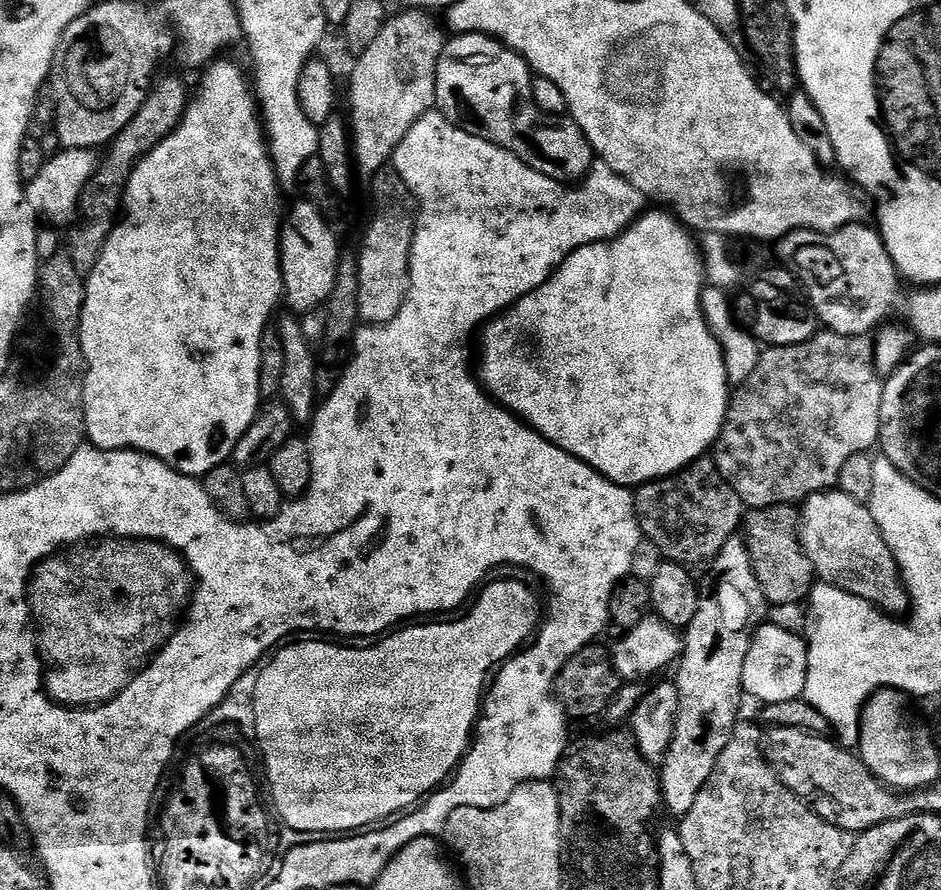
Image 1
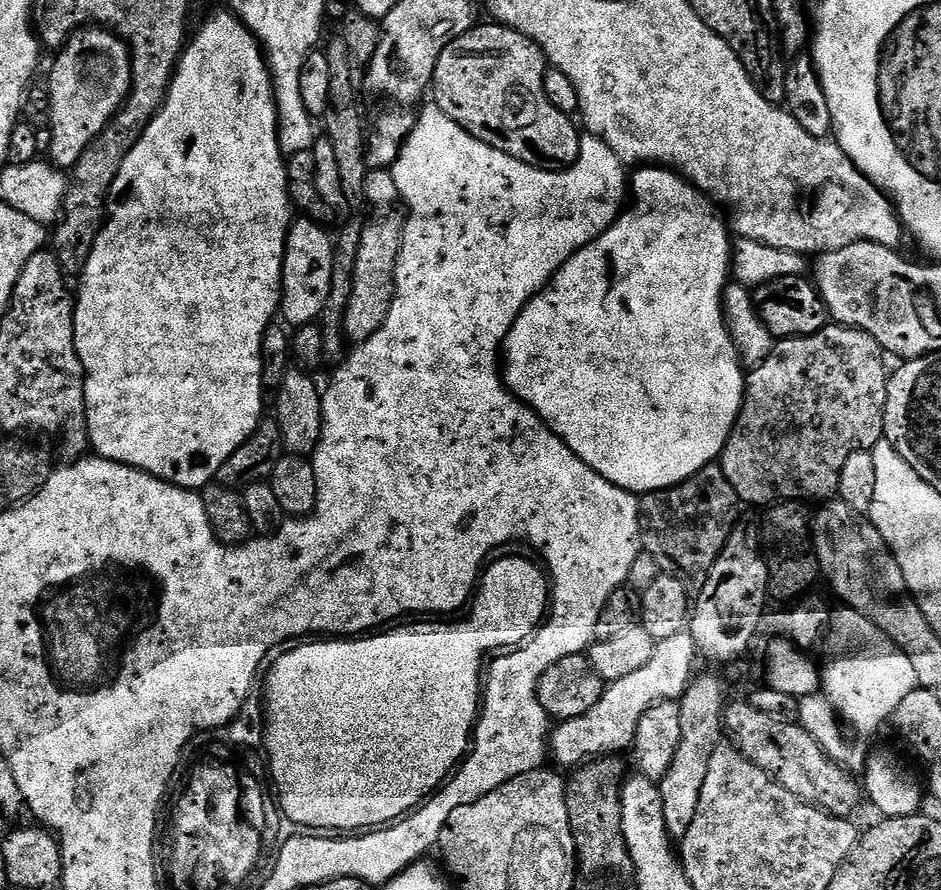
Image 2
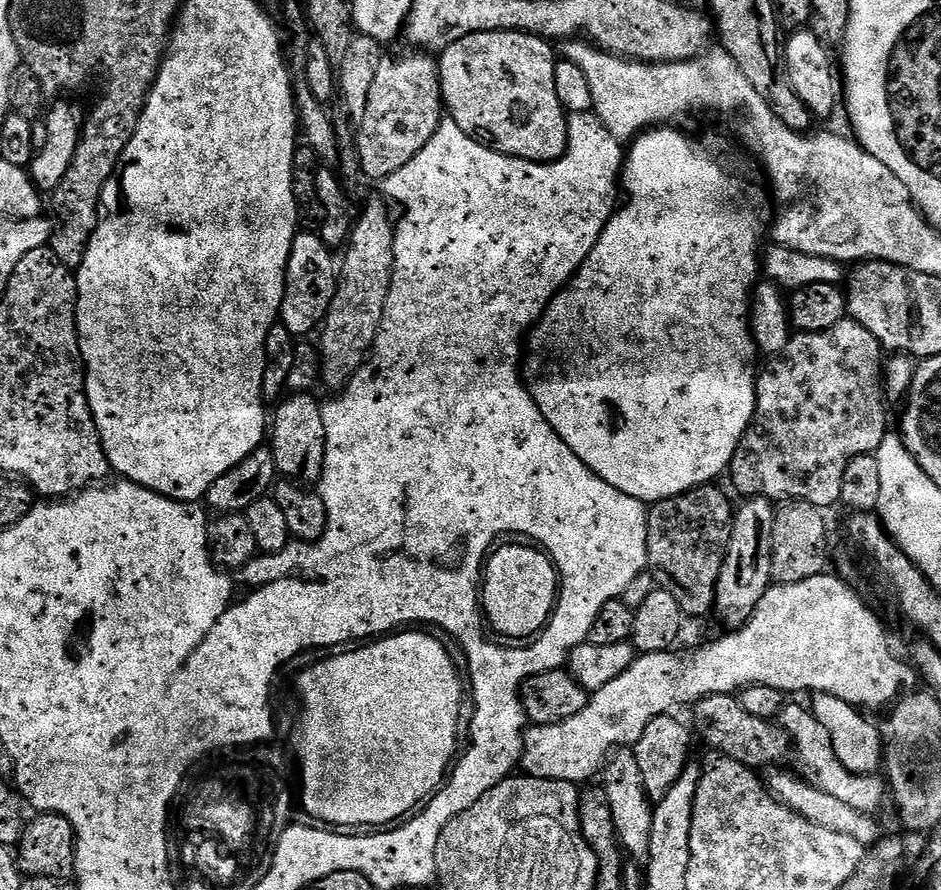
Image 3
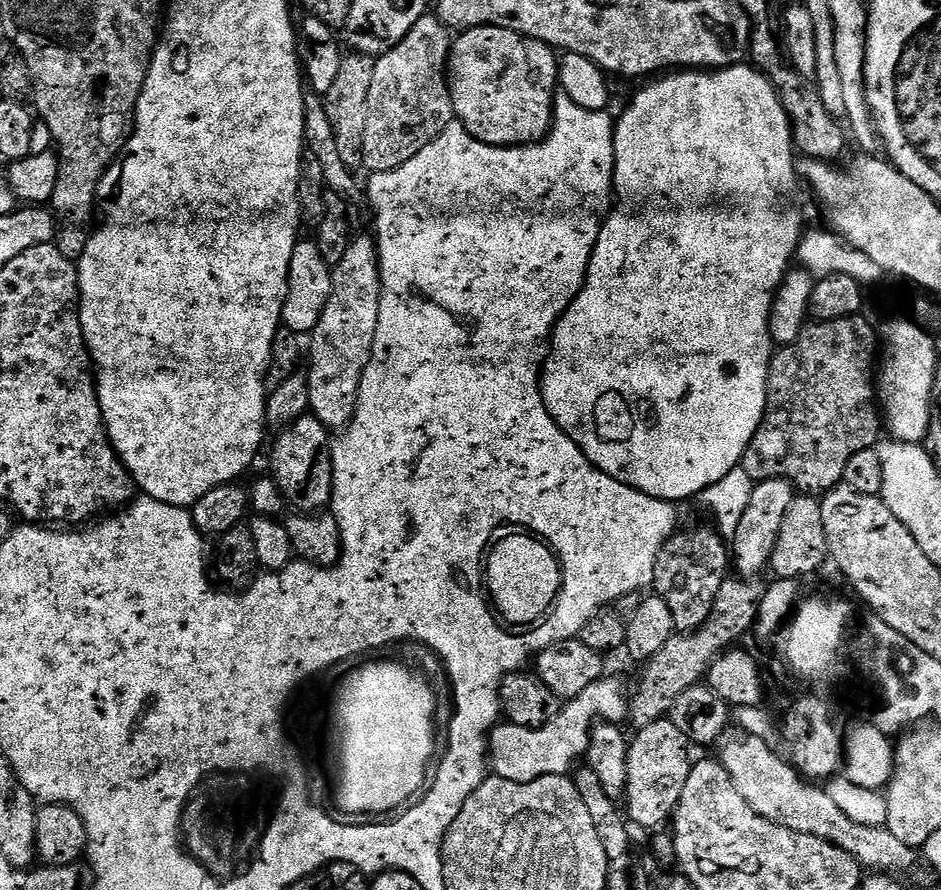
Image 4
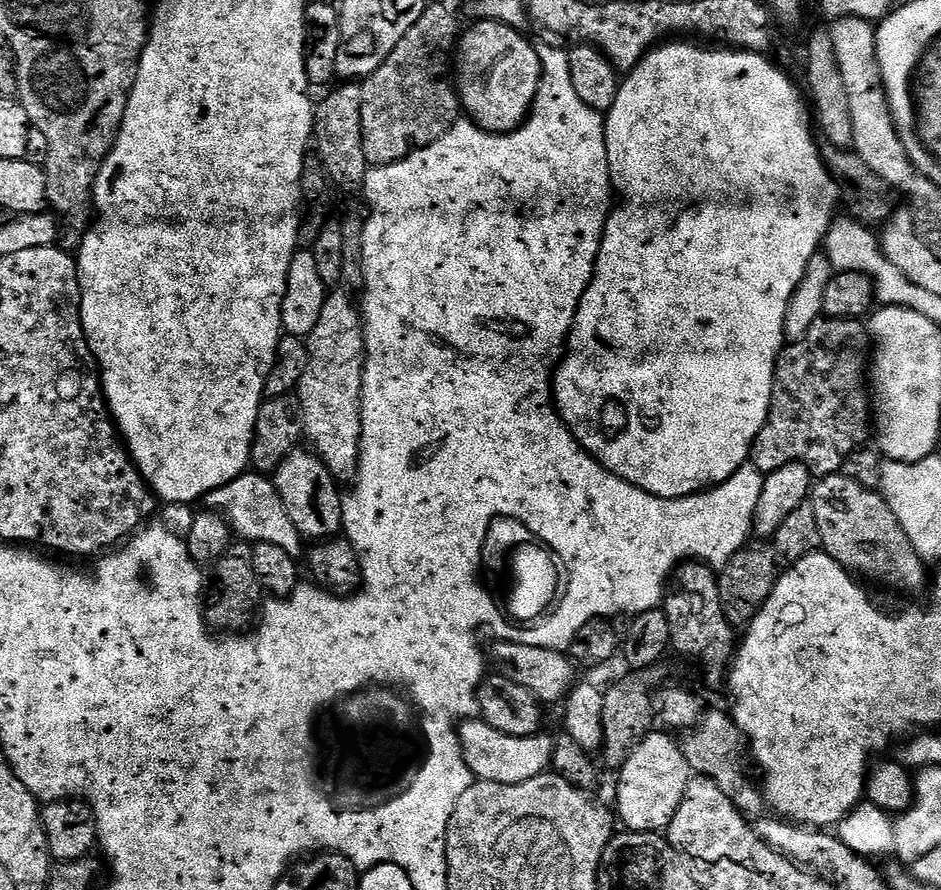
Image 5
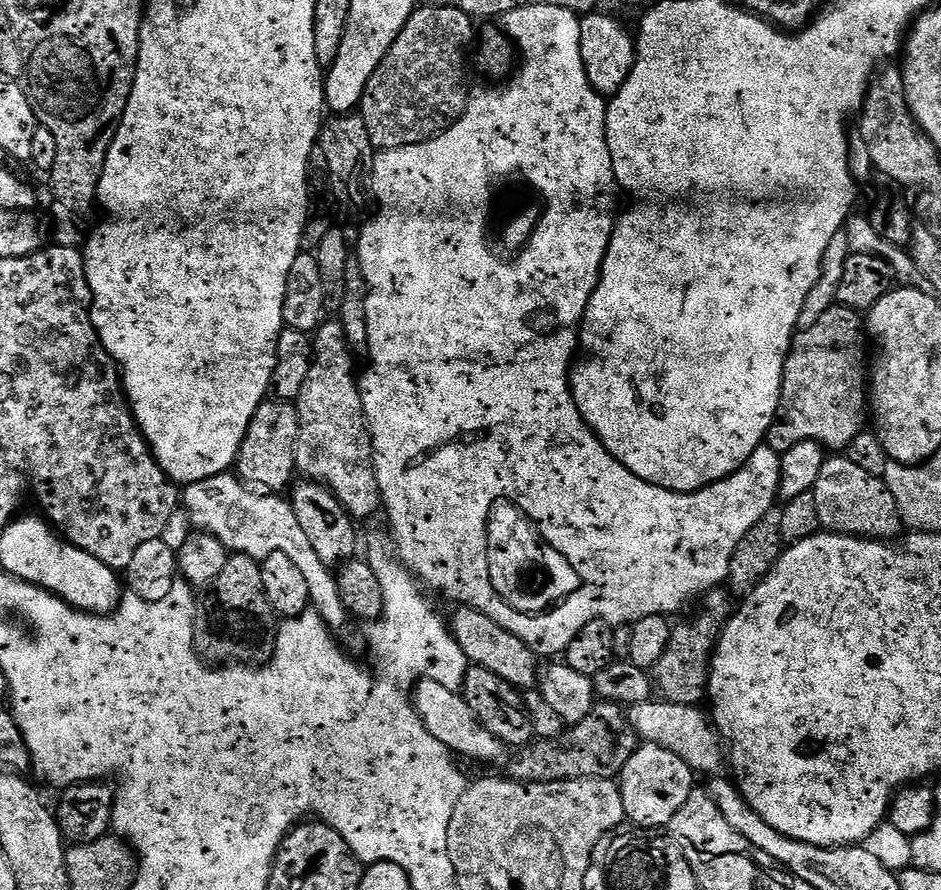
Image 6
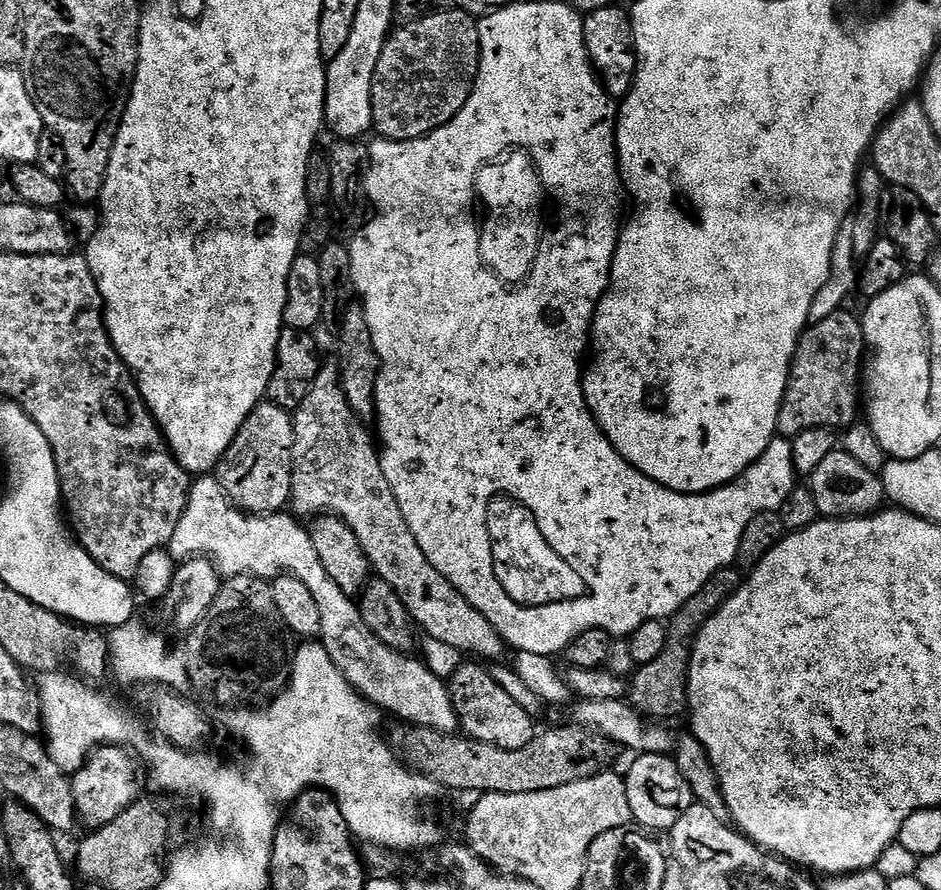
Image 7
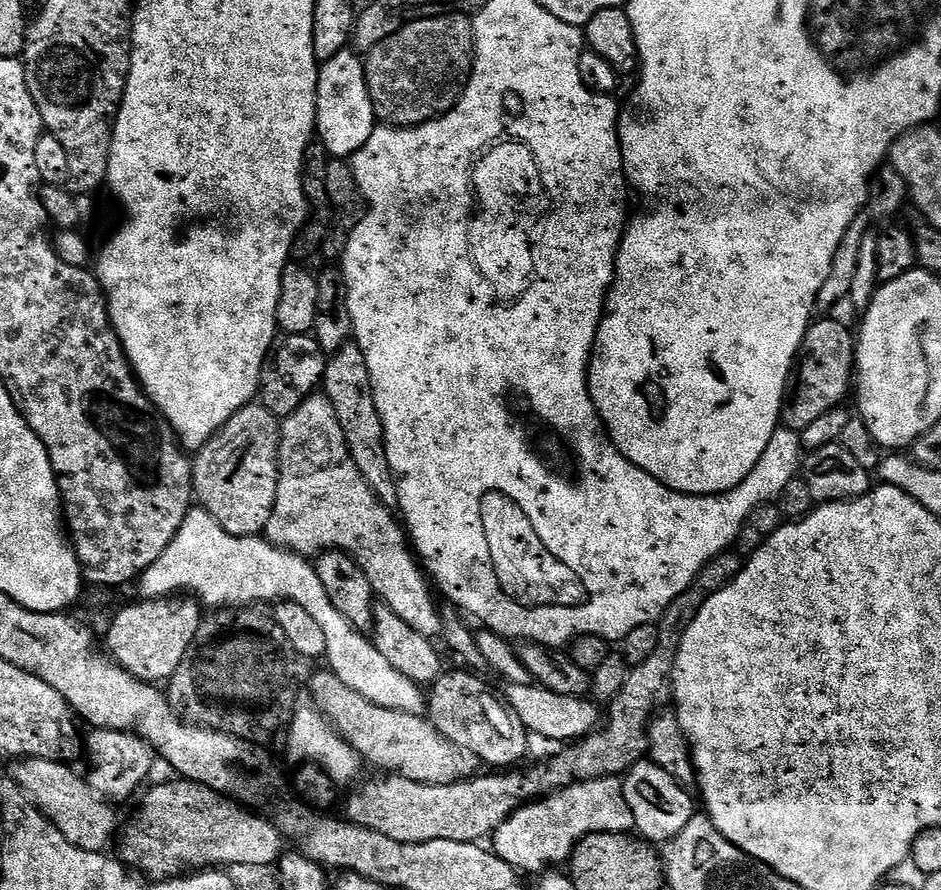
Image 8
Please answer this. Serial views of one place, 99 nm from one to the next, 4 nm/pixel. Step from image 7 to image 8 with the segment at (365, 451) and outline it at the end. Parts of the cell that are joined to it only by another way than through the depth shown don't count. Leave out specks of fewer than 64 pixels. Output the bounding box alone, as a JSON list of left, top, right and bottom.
[266,394,440,638]

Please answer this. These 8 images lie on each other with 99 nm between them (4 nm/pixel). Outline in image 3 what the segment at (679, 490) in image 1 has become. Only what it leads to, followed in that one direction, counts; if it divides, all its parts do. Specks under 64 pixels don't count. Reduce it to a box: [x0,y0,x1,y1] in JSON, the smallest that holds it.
[648,483,734,617]

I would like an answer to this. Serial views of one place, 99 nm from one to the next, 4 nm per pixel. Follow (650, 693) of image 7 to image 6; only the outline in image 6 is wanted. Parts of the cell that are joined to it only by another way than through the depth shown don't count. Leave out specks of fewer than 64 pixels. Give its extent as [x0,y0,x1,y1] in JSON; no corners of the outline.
[650,587,734,705]

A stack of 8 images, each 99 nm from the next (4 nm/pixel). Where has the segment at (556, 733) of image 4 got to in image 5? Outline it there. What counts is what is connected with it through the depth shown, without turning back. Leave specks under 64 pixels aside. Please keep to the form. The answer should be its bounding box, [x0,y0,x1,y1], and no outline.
[459,718,553,784]

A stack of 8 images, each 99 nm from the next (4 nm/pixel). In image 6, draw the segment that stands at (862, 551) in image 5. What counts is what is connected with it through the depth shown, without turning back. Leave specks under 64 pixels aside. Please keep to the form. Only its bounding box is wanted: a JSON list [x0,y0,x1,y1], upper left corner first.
[810,454,902,542]

